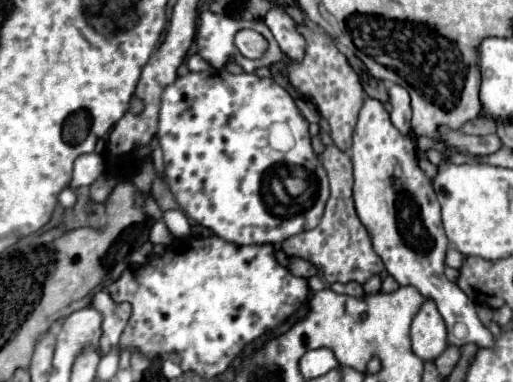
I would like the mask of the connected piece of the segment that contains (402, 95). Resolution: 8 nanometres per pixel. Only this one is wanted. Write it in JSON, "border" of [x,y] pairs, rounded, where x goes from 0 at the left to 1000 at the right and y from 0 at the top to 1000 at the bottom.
{"border":[[[768,223],[760,238],[760,270],[764,270],[764,291],[760,291],[760,317],[764,327],[784,348],[784,353],[795,353],[799,348],[799,254],[795,254],[795,238],[788,228],[776,228]]]}

